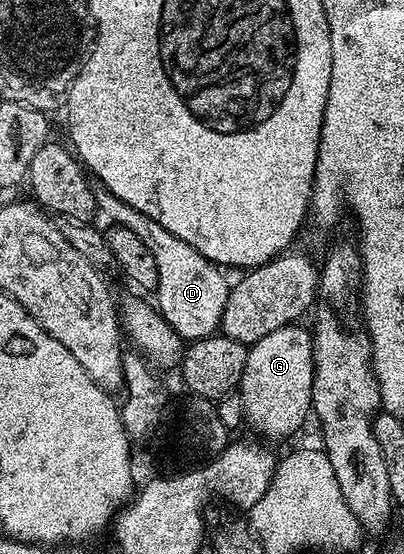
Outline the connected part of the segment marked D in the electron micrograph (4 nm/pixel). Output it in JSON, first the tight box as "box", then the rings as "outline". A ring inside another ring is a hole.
{"box":[92,183,230,342],"outline":[[[97,183],[92,189],[96,199],[97,209],[112,219],[113,225],[134,230],[142,242],[154,254],[154,262],[158,262],[158,282],[154,289],[155,303],[158,311],[173,330],[186,342],[201,340],[213,335],[220,327],[222,310],[226,306],[226,298],[230,291],[230,280],[223,276],[221,269],[207,260],[194,246],[182,242],[182,238],[174,238],[170,230],[162,230],[154,218],[134,210],[129,204],[124,204],[117,196],[112,194],[106,185]]]}

